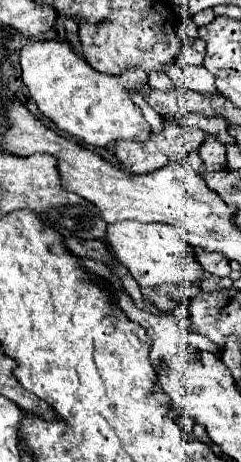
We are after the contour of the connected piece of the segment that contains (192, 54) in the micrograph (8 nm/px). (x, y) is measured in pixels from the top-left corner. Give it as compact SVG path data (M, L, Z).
M194 38L192 42L184 42L182 50L180 50L180 56L176 58L176 62L180 66L186 66L186 64L202 64L202 58L204 58L204 40L200 38Z

